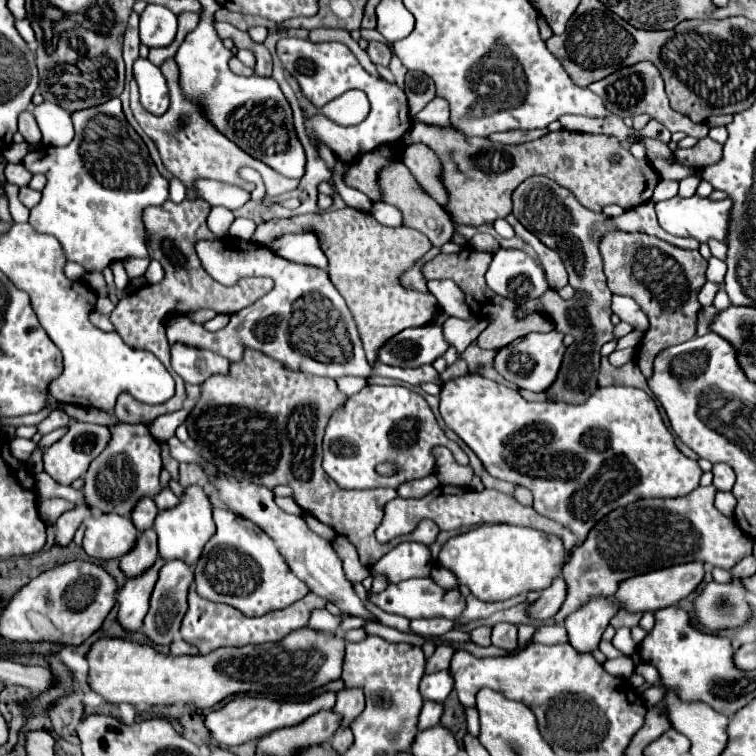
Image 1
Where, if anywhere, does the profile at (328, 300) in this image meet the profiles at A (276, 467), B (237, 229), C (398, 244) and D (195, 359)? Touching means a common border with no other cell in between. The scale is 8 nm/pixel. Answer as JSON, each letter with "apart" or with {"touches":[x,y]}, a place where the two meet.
{"A":{"touches":[282,363]},"B":{"touches":[238,237]},"C":{"touches":[350,313]},"D":{"touches":[205,348]}}

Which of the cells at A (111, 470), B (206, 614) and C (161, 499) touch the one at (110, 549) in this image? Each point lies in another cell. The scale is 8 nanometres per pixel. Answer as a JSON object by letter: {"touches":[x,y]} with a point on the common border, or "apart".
{"A":{"touches":[111,512]},"B":"apart","C":"apart"}

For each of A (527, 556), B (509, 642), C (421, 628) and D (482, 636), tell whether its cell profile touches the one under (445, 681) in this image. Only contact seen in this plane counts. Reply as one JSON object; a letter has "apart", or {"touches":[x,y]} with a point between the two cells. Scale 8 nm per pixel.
{"A":"apart","B":"apart","C":"apart","D":"apart"}

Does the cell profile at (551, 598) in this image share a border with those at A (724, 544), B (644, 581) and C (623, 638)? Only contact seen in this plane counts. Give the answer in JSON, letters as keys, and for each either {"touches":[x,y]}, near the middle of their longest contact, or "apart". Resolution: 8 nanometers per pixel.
{"A":{"touches":[565,597]},"B":"apart","C":"apart"}

